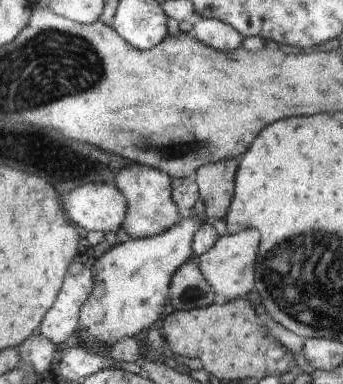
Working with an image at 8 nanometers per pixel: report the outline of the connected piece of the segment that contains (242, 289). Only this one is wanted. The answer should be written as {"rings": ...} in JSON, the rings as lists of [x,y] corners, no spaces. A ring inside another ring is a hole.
{"rings":[[[247,229],[238,232],[234,235],[224,235],[217,239],[217,242],[207,252],[200,255],[199,268],[203,273],[203,276],[207,279],[207,282],[211,285],[211,288],[216,292],[216,296],[221,302],[229,302],[233,299],[243,296],[245,298],[253,286],[255,286],[255,263],[256,256],[259,252],[259,246],[261,241],[261,234],[257,229]]]}

